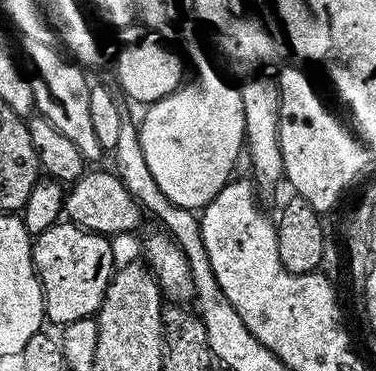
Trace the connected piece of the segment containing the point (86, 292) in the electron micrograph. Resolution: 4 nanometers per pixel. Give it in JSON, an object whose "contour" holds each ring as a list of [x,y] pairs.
{"contour":[[[59,220],[42,234],[36,235],[32,239],[32,244],[33,267],[37,269],[37,275],[43,288],[46,319],[50,323],[54,322],[54,327],[60,328],[71,324],[71,320],[94,317],[97,309],[103,304],[103,296],[107,292],[115,269],[109,238],[104,234],[97,234],[93,230],[85,230],[82,226],[76,226],[74,222]]]}

